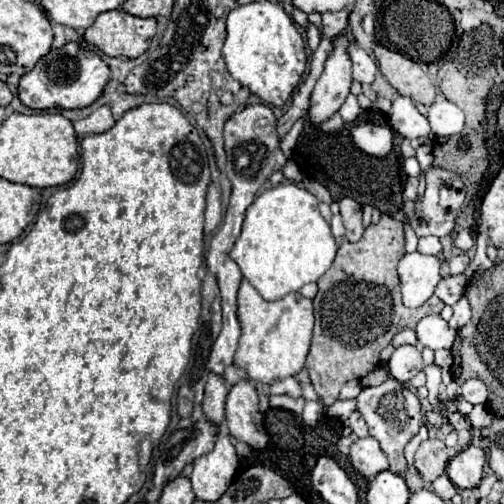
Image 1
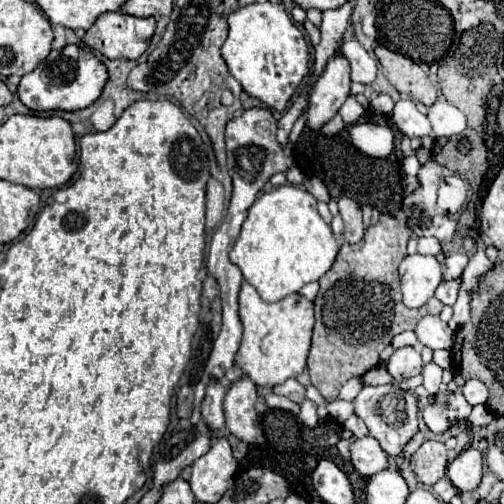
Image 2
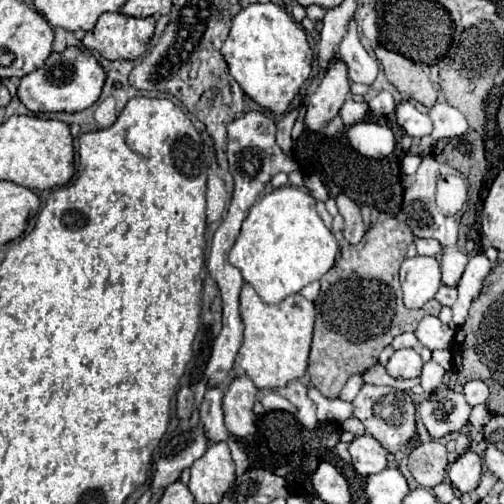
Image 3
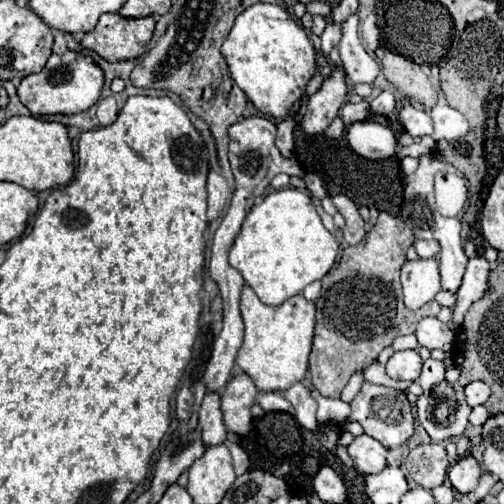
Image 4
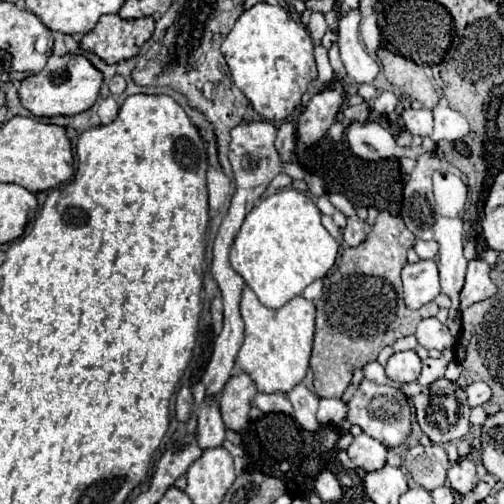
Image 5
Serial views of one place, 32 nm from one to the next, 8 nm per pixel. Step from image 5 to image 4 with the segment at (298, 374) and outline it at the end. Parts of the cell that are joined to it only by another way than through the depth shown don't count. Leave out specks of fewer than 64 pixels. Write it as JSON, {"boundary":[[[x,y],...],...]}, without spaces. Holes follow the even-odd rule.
{"boundary":[[[244,286],[242,298],[240,298],[240,312],[242,312],[246,330],[244,330],[244,344],[236,356],[236,364],[254,380],[256,388],[262,392],[276,392],[276,390],[284,390],[284,388],[290,388],[292,384],[300,382],[308,370],[308,354],[310,354],[310,346],[312,346],[314,314],[316,314],[314,302],[308,302],[302,294],[296,294],[280,306],[266,306],[260,302],[260,298],[256,296],[256,292],[250,286]]]}

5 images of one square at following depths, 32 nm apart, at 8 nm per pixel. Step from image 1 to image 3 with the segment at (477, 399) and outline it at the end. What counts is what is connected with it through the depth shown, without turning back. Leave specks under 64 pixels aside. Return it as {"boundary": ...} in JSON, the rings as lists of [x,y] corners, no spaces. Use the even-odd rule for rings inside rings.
{"boundary":[[[472,380],[468,382],[464,388],[462,388],[464,396],[466,396],[466,402],[470,406],[476,406],[476,404],[484,404],[486,398],[488,398],[488,386],[482,382],[482,380]]]}

